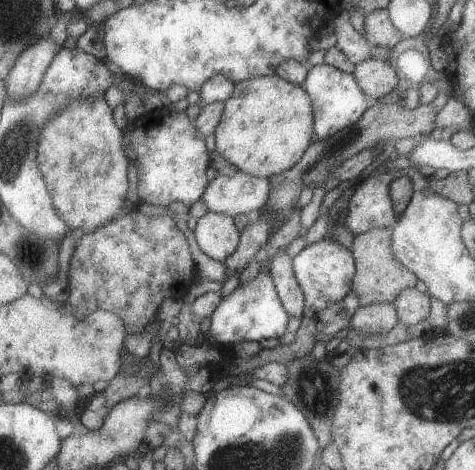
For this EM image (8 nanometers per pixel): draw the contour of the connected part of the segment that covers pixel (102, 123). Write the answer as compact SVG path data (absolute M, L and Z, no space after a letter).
M102 95L73 101L41 130L38 164L54 208L70 229L96 230L124 208L131 162L124 150L125 133L116 126L113 108Z

